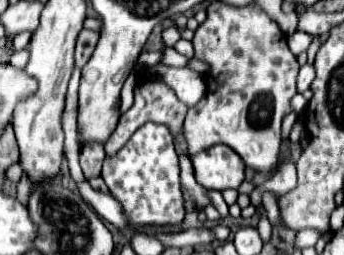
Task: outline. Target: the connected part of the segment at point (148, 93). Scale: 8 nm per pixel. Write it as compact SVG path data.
M137 82L135 86L135 102L133 106L121 116L119 120L119 126L115 128L113 136L109 138L109 144L105 144L105 154L111 156L111 154L117 154L121 148L123 148L123 142L127 142L127 138L143 126L143 122L155 122L155 124L165 124L169 126L169 132L173 136L177 136L181 132L181 126L183 126L183 120L185 120L185 114L187 114L187 106L173 94L173 90L169 90L169 86L161 86L161 82Z

